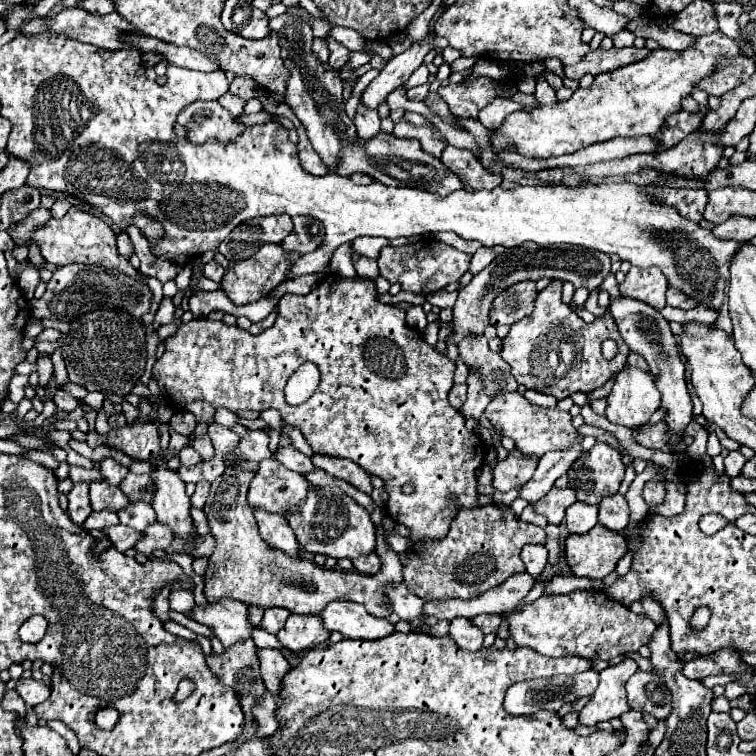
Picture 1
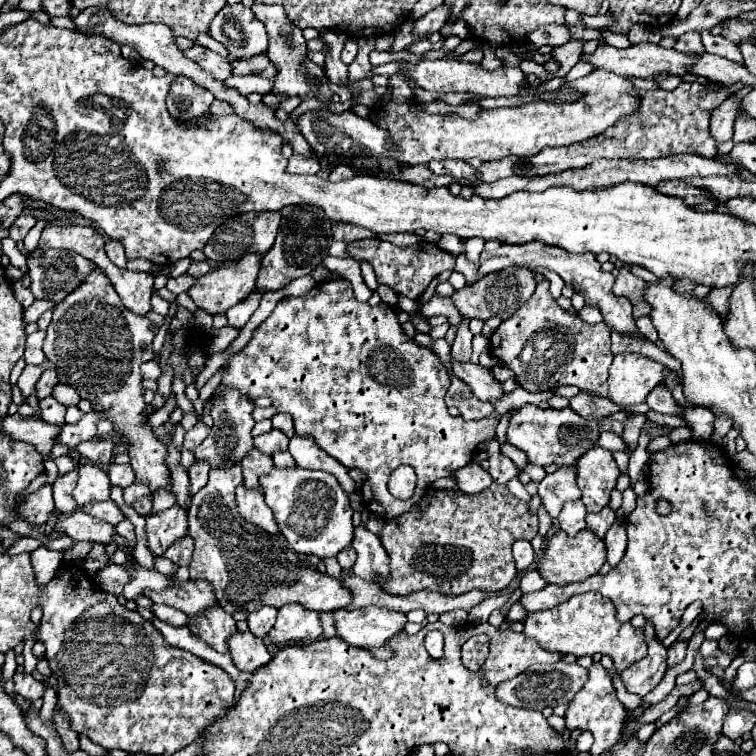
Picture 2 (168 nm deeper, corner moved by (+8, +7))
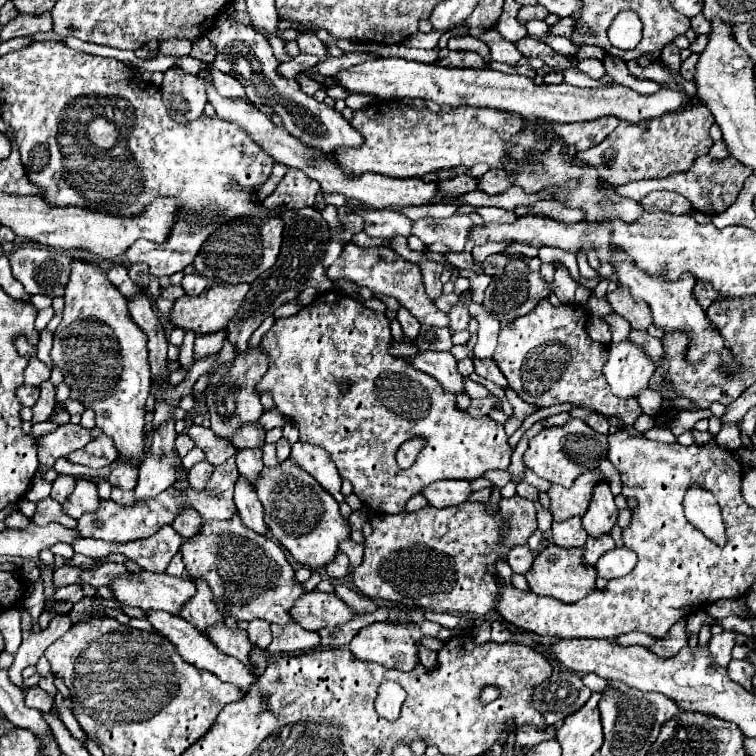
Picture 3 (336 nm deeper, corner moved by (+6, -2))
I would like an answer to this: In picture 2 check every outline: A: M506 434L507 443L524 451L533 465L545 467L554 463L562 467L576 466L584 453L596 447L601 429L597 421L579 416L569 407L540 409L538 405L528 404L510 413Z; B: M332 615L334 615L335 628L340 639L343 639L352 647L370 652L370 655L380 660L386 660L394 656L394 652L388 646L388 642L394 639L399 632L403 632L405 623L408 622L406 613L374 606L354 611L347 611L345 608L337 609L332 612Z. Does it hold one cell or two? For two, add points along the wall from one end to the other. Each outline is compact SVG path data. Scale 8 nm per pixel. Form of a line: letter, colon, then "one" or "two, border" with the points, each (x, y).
A: one
B: one

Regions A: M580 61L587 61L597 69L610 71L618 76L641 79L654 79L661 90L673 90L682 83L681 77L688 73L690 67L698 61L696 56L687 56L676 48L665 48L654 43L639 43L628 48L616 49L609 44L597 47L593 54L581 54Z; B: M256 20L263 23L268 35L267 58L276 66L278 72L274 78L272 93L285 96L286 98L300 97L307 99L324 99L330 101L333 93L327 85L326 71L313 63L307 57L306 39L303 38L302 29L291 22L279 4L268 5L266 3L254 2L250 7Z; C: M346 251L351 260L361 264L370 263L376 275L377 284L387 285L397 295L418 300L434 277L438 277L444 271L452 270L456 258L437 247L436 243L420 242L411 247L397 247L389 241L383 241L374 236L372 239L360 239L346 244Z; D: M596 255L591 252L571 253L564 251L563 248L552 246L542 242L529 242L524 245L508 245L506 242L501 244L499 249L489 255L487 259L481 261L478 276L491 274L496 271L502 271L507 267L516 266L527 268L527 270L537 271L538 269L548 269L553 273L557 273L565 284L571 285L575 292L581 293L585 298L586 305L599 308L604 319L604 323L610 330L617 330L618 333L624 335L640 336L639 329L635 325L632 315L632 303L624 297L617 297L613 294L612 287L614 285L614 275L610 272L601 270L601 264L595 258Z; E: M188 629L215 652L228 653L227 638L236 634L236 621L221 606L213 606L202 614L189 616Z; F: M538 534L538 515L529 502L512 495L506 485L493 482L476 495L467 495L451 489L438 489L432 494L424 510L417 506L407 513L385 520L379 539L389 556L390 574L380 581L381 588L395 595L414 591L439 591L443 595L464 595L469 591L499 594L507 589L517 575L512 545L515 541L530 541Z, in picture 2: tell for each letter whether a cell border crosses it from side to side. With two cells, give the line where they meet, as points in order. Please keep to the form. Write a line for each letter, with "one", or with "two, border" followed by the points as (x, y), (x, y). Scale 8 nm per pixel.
A: two, border (680, 77), (676, 74), (660, 72), (653, 78)
B: one
C: one
D: one
E: one
F: one

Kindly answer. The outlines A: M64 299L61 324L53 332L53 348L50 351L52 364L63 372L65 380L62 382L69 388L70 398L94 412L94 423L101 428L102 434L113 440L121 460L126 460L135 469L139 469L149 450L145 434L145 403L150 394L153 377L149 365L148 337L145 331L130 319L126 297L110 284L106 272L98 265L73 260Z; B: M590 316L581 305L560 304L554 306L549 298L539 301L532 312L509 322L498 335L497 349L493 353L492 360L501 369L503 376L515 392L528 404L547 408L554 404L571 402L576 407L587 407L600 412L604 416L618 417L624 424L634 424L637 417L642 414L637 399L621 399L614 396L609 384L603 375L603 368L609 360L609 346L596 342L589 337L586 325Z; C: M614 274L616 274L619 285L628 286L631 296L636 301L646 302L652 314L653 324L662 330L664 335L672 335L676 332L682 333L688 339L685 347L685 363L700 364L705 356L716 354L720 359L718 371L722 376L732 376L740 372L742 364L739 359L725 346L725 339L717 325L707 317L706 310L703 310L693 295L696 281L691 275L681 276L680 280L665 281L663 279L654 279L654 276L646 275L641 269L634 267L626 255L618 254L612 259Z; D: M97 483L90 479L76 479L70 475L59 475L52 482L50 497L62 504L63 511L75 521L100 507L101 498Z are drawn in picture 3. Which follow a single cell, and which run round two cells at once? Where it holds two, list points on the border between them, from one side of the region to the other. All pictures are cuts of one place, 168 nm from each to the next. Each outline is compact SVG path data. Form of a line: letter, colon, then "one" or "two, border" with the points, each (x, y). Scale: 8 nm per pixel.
A: one
B: one
C: one
D: two, border (78, 479), (67, 500), (62, 504)

